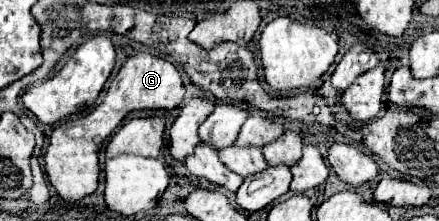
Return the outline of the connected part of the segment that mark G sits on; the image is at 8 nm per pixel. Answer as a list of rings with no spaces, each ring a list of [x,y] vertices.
[[[137,51],[123,63],[101,105],[97,105],[87,117],[65,121],[53,131],[51,145],[43,155],[49,183],[65,201],[79,201],[85,195],[91,195],[99,183],[99,149],[123,117],[135,109],[175,109],[183,103],[183,97],[185,85],[181,71],[163,57]]]

